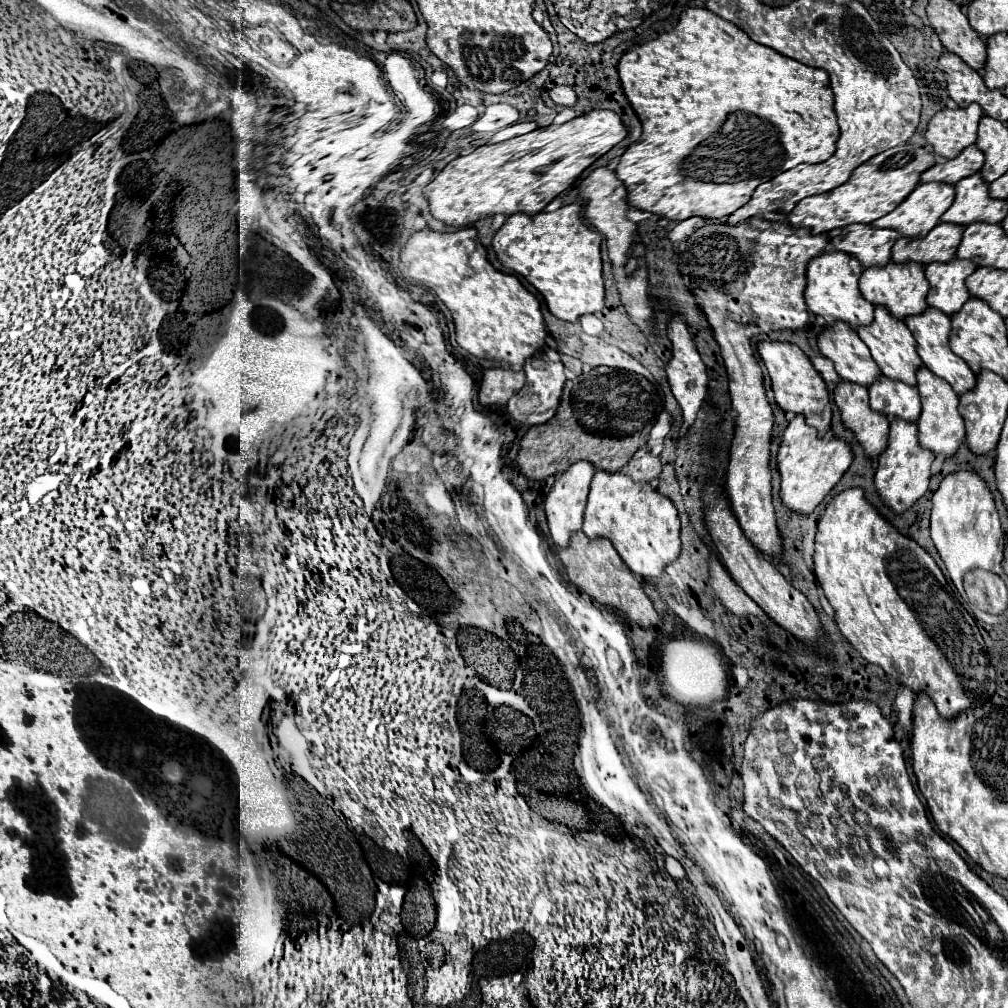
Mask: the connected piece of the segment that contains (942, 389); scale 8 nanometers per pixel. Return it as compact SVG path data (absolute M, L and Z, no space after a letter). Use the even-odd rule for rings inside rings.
M925 366L917 370L917 390L921 396L921 404L923 404L921 416L917 420L921 448L927 448L937 456L939 454L943 454L947 458L953 456L965 438L965 424L963 424L963 418L957 410L959 396L953 392L953 388L943 378L937 378Z

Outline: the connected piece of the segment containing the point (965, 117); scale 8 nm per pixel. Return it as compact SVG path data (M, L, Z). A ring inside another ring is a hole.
M971 104L967 108L955 108L955 110L945 108L931 118L925 138L933 146L935 154L947 160L957 158L961 150L975 144L981 116L983 110L977 104Z

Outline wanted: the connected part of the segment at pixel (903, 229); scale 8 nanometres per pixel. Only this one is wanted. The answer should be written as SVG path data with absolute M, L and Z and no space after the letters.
M919 184L893 212L875 220L873 228L893 228L903 238L925 238L953 200L955 188L949 184Z

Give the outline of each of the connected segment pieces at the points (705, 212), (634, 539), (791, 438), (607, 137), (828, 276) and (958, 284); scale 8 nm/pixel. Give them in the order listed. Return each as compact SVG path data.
M707 8L685 10L681 14L677 28L661 34L657 40L649 40L649 42L641 44L635 52L625 54L619 60L617 72L621 78L621 88L623 88L629 104L633 106L633 110L639 116L641 126L643 126L641 138L625 150L625 154L619 158L619 164L615 168L617 178L627 188L631 208L645 210L645 212L651 212L651 214L657 214L657 216L663 216L663 218L669 218L675 222L687 220L691 216L719 220L719 218L731 216L737 208L741 208L751 198L753 190L759 184L763 184L765 180L771 180L777 174L781 174L797 164L803 164L803 162L805 164L825 162L835 152L835 142L839 138L839 126L837 126L837 116L835 116L835 108L833 108L833 94L829 88L827 72L819 70L819 68L809 68L801 62L795 62L787 56L781 56L775 50L769 50L769 48L753 42L743 30L739 30L731 22L725 22L723 18L715 16Z
M595 472L583 516L583 532L589 538L609 538L633 574L641 578L661 576L663 568L675 562L681 552L679 528L681 522L673 502L647 482L633 482L623 472Z
M795 416L783 432L783 440L777 454L777 470L781 474L781 502L789 510L799 512L803 516L811 514L819 506L819 502L829 494L829 490L841 480L851 462L853 456L847 442L837 438L817 438L817 430L807 426L803 416Z
M591 110L565 124L551 124L547 128L537 128L529 134L499 144L479 146L471 154L459 156L453 162L449 162L439 172L439 176L423 188L423 194L431 204L431 214L449 226L467 226L479 218L495 216L495 214L511 216L517 212L525 212L533 216L541 212L555 196L567 190L581 176L585 168L589 168L597 158L607 154L625 136L627 136L627 128L623 130L623 122L613 110Z
M833 252L833 254L821 254L813 258L807 266L807 288L805 288L805 304L809 312L823 316L827 326L833 326L835 322L845 322L853 330L859 326L869 326L873 322L873 304L869 304L861 292L859 292L859 276L863 272L863 266L849 254Z
M951 260L947 264L929 264L925 266L925 278L929 280L927 304L951 316L961 310L961 306L971 298L965 288L965 278L977 268L969 260Z

